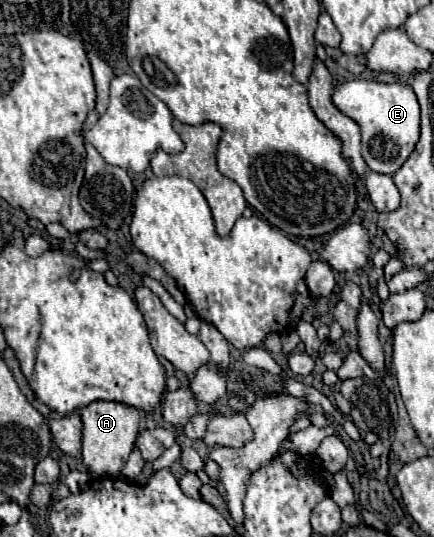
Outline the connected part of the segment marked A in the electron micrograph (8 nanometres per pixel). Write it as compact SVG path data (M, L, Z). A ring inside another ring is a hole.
M92 402L80 410L82 418L82 460L90 468L90 474L94 478L110 478L120 476L120 470L124 468L134 440L138 438L138 424L140 414L134 406L122 404L122 402Z

